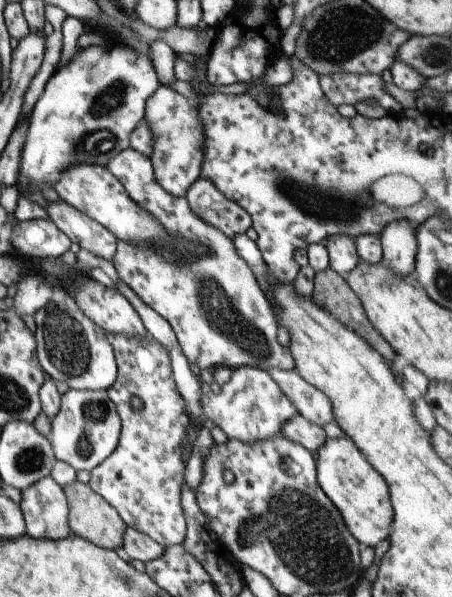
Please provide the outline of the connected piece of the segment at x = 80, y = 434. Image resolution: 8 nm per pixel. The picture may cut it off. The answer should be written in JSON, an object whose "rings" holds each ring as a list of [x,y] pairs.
{"rings":[[[68,389],[61,394],[58,410],[49,422],[49,440],[53,455],[75,471],[92,470],[116,448],[121,429],[114,403],[106,391]]]}

